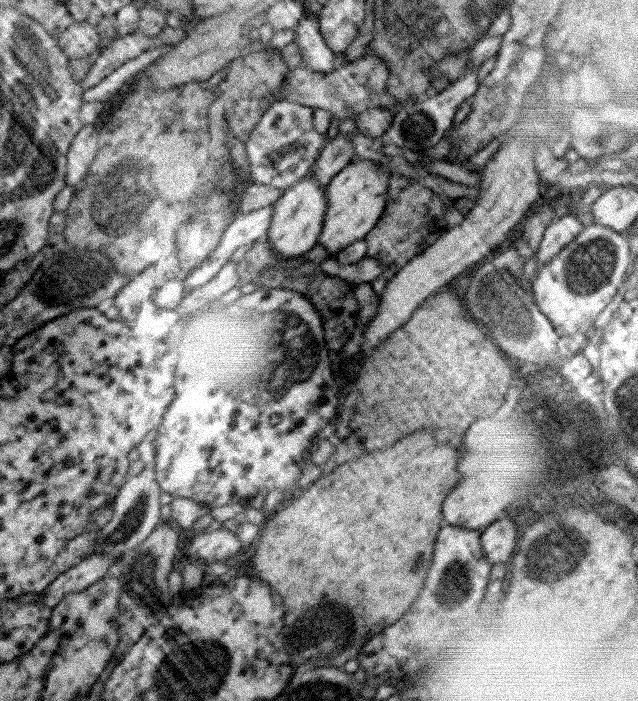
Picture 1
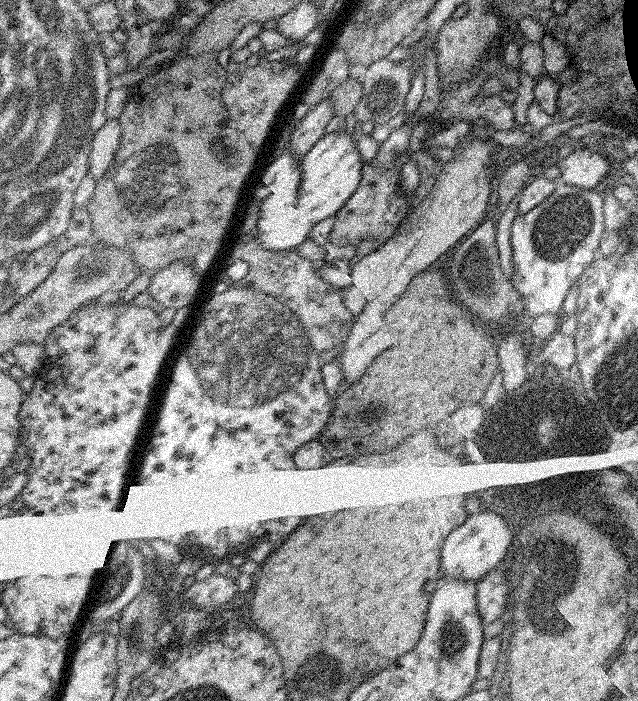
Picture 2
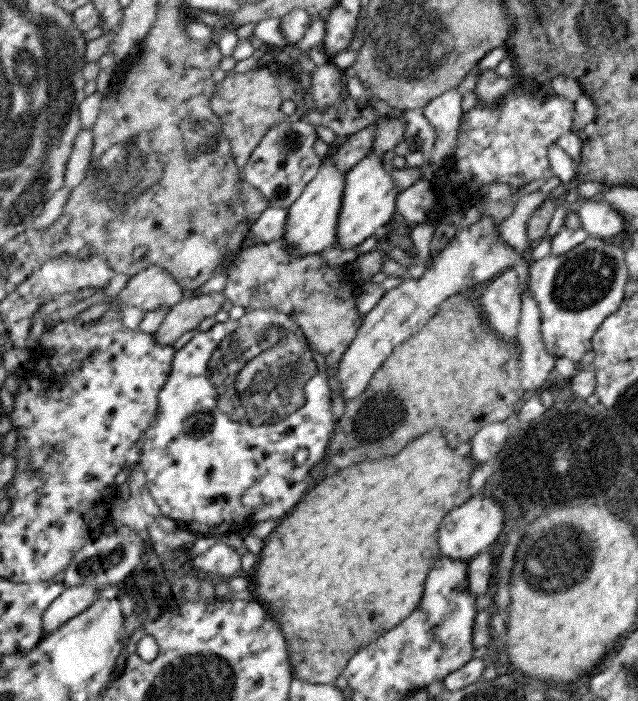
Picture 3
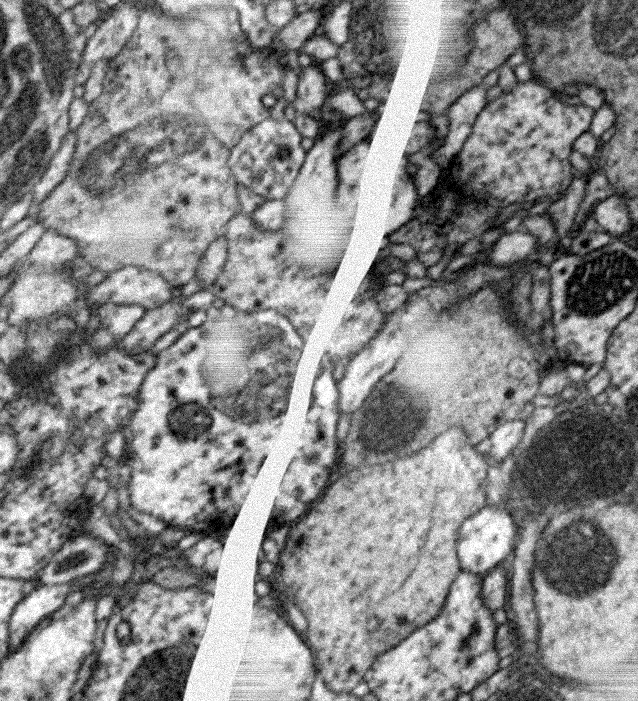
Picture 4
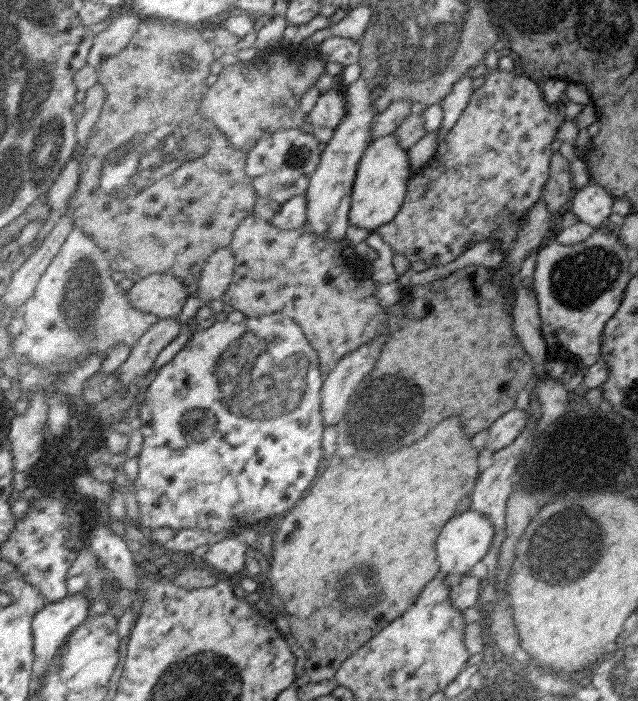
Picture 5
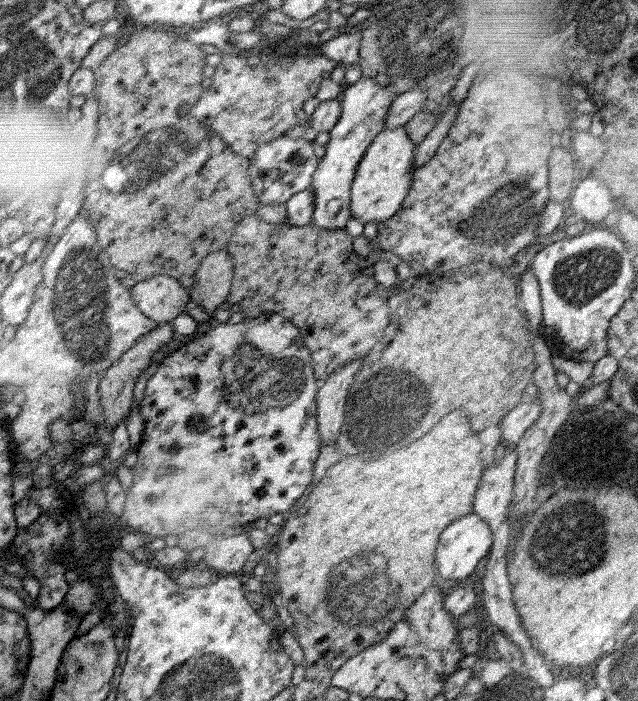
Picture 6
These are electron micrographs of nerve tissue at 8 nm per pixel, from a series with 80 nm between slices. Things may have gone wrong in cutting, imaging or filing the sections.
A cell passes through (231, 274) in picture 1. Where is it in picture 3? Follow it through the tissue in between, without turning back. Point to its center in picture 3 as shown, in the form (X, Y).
(186, 316)

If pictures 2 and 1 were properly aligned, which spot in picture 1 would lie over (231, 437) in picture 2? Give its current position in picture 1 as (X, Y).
(249, 439)

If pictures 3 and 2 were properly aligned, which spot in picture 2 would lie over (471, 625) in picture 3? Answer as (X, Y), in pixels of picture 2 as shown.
(475, 658)

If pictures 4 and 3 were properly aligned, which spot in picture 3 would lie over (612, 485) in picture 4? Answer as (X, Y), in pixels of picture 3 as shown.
(602, 482)

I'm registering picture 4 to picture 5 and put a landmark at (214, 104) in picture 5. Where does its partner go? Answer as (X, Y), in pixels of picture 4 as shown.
(198, 100)

